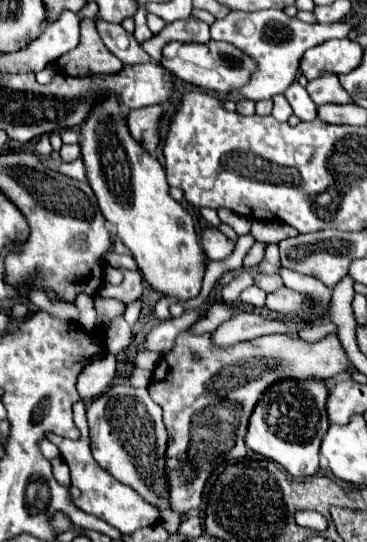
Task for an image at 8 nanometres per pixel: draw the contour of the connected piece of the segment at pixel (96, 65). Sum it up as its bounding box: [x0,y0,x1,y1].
[58,19,120,77]

